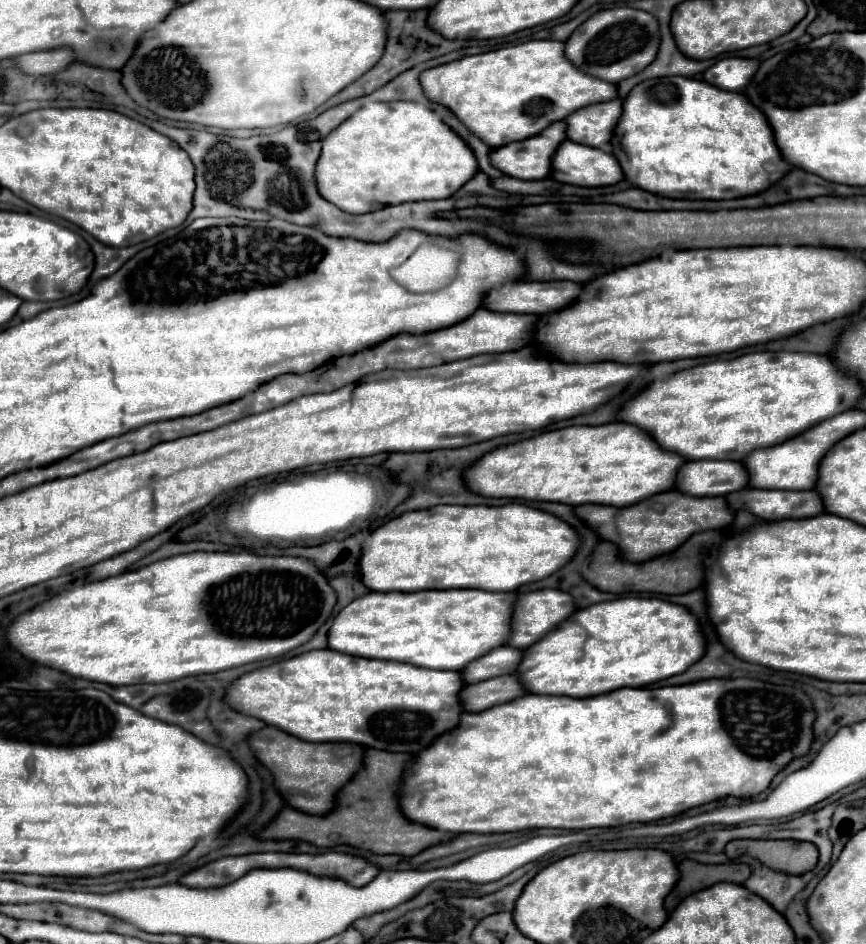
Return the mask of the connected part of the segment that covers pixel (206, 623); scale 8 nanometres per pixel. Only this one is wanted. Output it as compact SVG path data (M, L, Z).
M216 551L216 553L186 553L186 555L176 555L170 559L156 561L152 565L146 565L138 571L128 571L118 577L108 577L104 581L94 581L88 585L82 585L74 591L64 591L50 601L38 605L36 609L20 615L8 629L8 641L28 659L38 661L42 665L60 669L72 677L80 679L90 679L98 683L108 683L108 685L138 685L138 683L168 683L168 681L178 681L182 677L190 675L204 675L204 673L218 673L224 669L248 665L248 663L260 663L268 659L276 659L286 655L288 651L294 651L296 647L308 643L314 633L328 621L332 615L332 609L336 605L336 591L330 587L322 571L316 567L312 559L304 557L290 557L290 555L280 555L280 557L260 557L248 551Z

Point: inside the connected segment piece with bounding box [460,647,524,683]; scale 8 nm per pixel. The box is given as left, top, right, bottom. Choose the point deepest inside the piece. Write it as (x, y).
(504, 661)

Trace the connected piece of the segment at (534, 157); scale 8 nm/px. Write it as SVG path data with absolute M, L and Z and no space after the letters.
M562 121L552 123L550 127L546 127L546 131L540 131L538 135L532 135L530 139L524 139L522 143L508 143L506 147L498 147L490 151L490 163L502 171L508 177L516 177L516 179L544 179L550 175L550 159L558 147L558 143L562 143L566 139L566 127Z

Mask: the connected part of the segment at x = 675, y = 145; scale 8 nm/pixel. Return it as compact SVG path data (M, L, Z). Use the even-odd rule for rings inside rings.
M658 77L638 83L622 101L622 115L610 139L624 179L644 191L672 199L734 199L770 187L790 165L782 159L766 117L742 93L724 91L688 77Z

